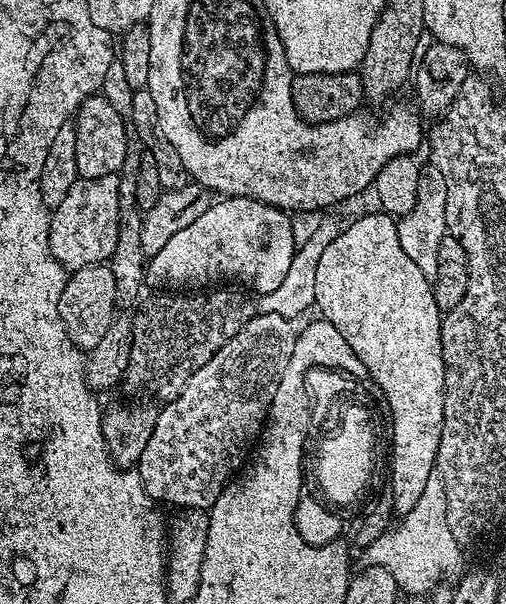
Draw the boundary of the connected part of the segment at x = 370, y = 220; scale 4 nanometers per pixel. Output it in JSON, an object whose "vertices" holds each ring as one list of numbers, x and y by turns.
{"vertices":[[373,210,367,216,362,216,359,220,354,220,350,225,343,227,338,236,332,242,328,242,328,250,324,250,324,255,320,257,320,263,316,265,316,298,314,299,317,311,321,319,328,321,336,330,340,330,344,342,352,346,356,358,364,362,368,374,380,386,380,390,386,399,386,407,392,425,392,476,394,472,394,508,398,514,405,514,416,506,416,500,424,491,426,481,435,475,436,472,436,455,440,446,440,434,444,426,444,358,442,357,442,318,444,313,436,306,434,297,434,285,431,277,420,274,420,266,404,254,404,246,400,246,400,234,395,217,381,211]]}

